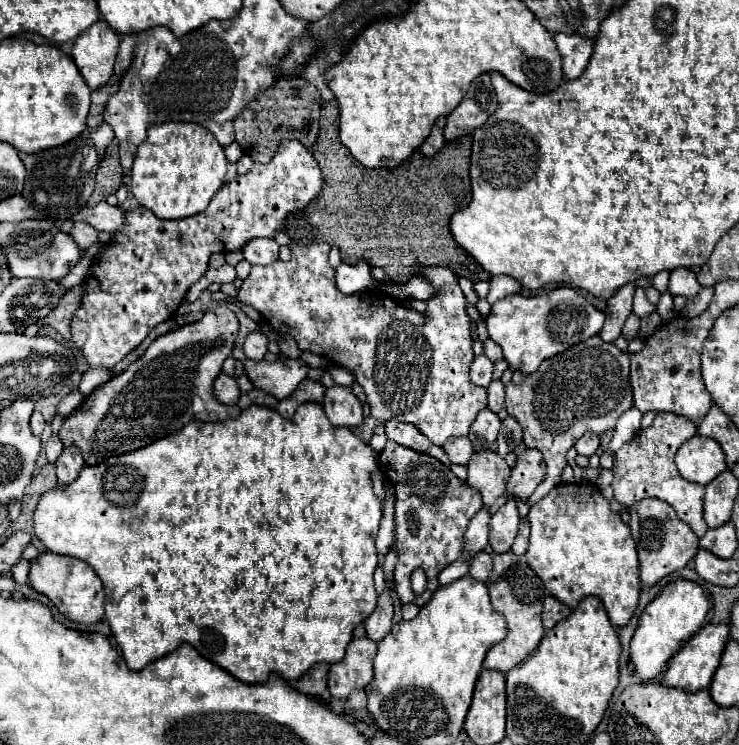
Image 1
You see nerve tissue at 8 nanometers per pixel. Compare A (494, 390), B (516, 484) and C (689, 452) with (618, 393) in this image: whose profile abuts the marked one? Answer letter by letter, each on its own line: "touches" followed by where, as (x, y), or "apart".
A: touches (504, 396)
B: touches (546, 469)
C: apart

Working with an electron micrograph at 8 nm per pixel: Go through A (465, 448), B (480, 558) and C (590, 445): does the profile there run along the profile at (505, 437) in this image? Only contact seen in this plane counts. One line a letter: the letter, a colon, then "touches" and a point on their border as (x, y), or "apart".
A: apart
B: apart
C: apart

